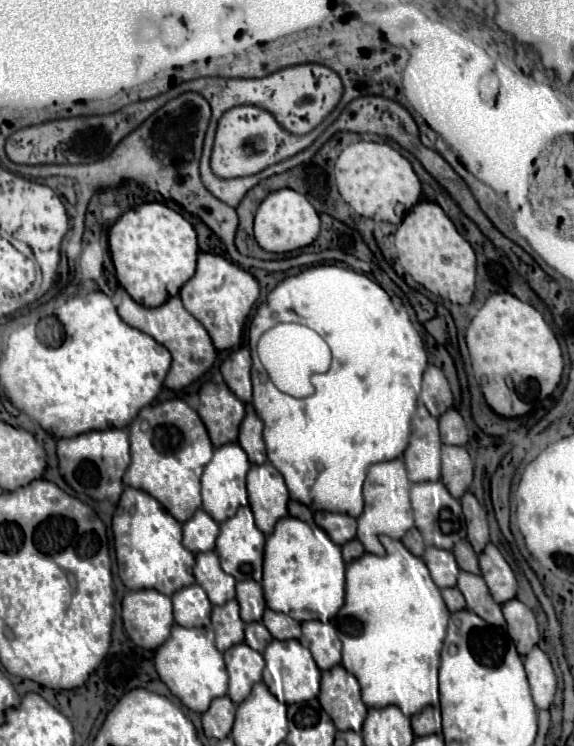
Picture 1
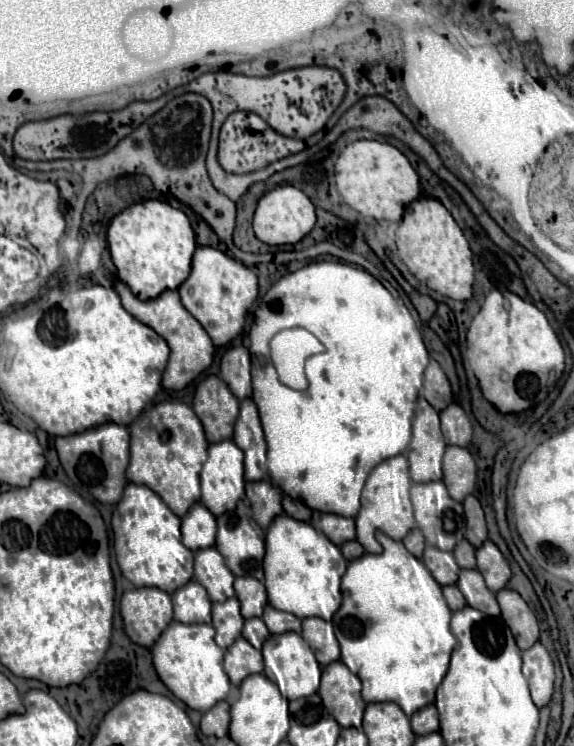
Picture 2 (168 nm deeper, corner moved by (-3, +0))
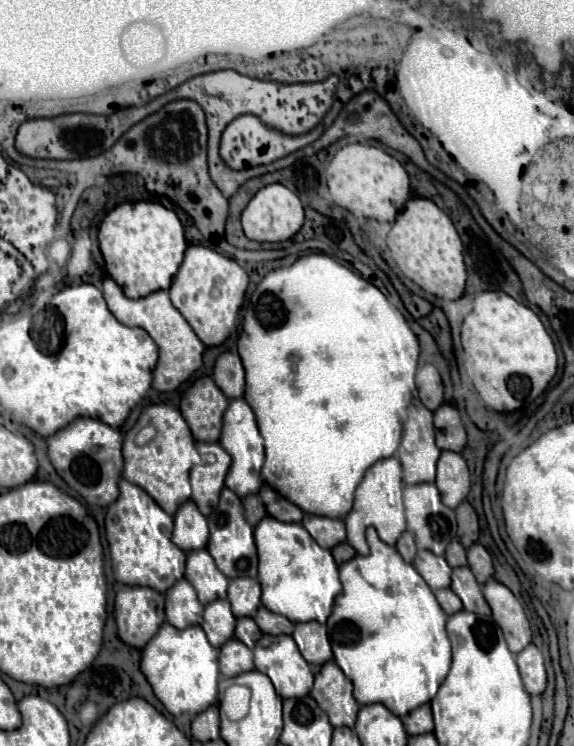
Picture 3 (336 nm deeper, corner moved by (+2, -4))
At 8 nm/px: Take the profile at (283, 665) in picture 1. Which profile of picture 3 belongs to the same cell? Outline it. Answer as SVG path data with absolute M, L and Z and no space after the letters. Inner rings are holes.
M262 634L254 646L254 664L256 670L266 670L282 698L306 696L312 688L312 670L298 652L292 636Z

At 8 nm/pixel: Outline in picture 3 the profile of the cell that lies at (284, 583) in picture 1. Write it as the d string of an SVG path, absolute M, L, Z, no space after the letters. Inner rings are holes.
M272 516L262 518L254 528L258 548L258 582L262 588L262 604L270 612L286 616L290 622L318 620L326 624L334 598L342 594L338 566L332 552L318 546L302 524L286 524Z

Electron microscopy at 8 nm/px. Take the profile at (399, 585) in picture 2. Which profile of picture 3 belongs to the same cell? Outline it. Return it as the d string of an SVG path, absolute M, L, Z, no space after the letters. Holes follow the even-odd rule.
M374 528L366 530L366 542L370 546L368 556L354 556L340 566L344 592L334 600L334 610L328 620L328 636L334 662L354 684L354 698L358 704L384 704L396 716L404 716L406 712L430 702L450 670L452 652L444 628L446 614L416 568L404 562L394 546L382 542Z

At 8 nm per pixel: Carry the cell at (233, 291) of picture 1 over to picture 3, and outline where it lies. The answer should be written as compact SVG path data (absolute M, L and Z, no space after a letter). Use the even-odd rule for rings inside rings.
M190 244L178 274L172 280L168 294L172 304L182 312L182 316L192 326L196 336L206 346L218 346L234 330L246 286L248 286L248 274L238 266L236 260L206 246Z

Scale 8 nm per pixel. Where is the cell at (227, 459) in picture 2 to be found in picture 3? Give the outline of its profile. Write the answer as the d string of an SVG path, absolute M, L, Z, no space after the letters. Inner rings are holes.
M218 442L196 444L198 454L212 454L216 458L214 464L192 466L190 484L192 484L192 500L198 504L198 510L208 516L218 506L218 496L224 486L226 472L230 468L230 454Z

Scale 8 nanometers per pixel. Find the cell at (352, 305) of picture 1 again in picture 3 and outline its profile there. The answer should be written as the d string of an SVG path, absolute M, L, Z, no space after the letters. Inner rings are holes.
M314 252L314 254L300 256L292 266L268 272L264 280L256 286L256 290L250 296L246 314L244 314L242 334L238 340L238 354L246 370L244 400L254 410L260 436L264 438L264 448L266 448L266 462L262 466L264 482L270 484L276 492L280 492L284 498L288 498L292 504L296 504L300 510L308 514L318 514L318 516L328 516L328 518L346 518L354 502L354 490L362 482L364 472L374 462L382 458L390 458L400 444L402 416L406 414L406 408L412 402L412 392L416 388L414 374L418 366L418 340L414 332L410 330L410 326L406 324L404 316L400 314L396 306L392 306L386 300L386 296L372 282L364 280L360 274L342 266L334 258Z

